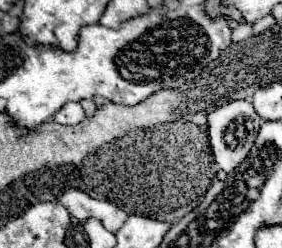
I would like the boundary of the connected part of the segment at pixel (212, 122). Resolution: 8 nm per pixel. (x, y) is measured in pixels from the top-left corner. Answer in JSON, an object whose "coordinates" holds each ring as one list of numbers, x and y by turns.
{"coordinates":[[230,101,224,107,216,109,214,113,210,113,208,125,210,125,210,143,212,143,212,151,216,157,216,163,226,171,234,171,250,153,258,129,260,129,260,115,254,111,250,101]]}

